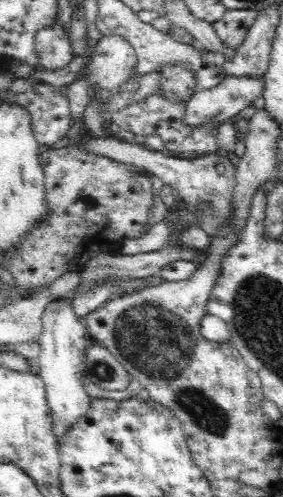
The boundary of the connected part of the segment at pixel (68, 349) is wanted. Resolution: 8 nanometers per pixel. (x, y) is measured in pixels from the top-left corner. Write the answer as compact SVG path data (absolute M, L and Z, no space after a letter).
M68 296L50 300L42 318L42 335L39 339L40 355L37 362L40 366L39 378L46 387L46 400L51 412L52 432L56 440L62 439L70 432L74 422L78 422L90 408L92 397L84 389L82 382L85 351L90 343L83 319L76 317L69 304Z

